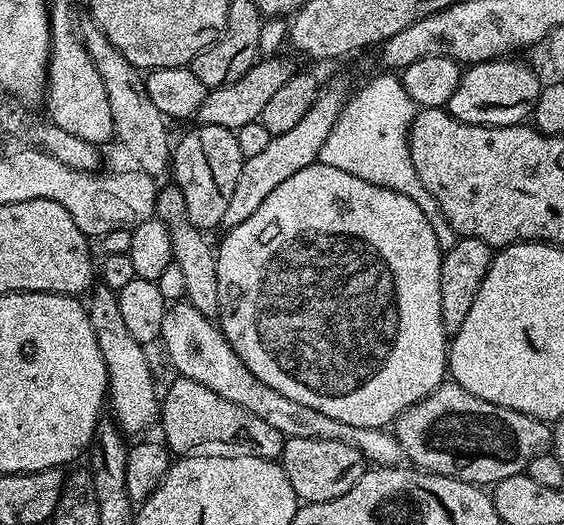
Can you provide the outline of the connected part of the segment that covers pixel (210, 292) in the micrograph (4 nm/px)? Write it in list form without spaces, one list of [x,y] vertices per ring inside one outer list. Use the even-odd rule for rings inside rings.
[[[174,185],[160,186],[156,193],[156,205],[154,218],[160,219],[169,231],[171,242],[171,257],[181,269],[185,280],[186,302],[193,304],[197,313],[201,313],[206,319],[215,321],[219,317],[219,294],[217,293],[217,251],[207,240],[208,236],[193,221],[189,221],[189,209],[185,209],[185,193]]]

